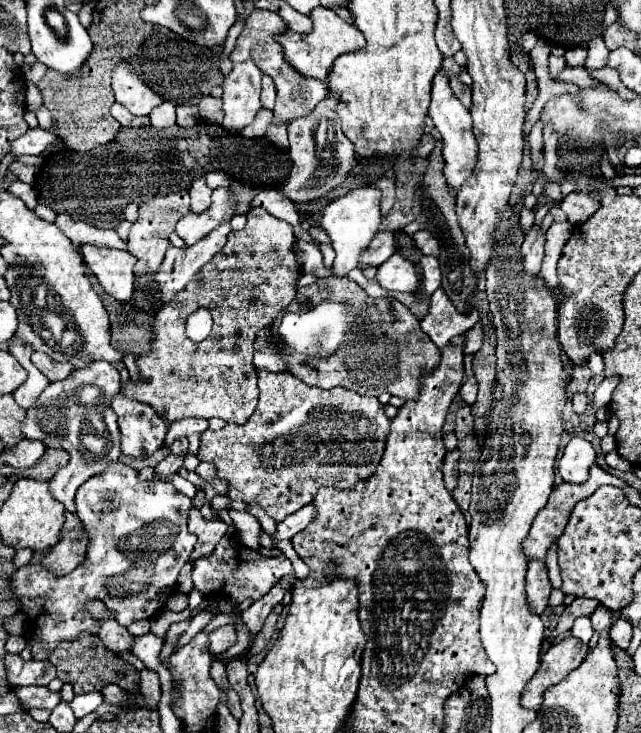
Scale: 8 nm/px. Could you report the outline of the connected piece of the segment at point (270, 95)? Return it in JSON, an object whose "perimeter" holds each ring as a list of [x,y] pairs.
{"perimeter":[[[270,76],[262,78],[262,108],[272,110],[274,108],[274,98],[276,98],[276,86]]]}

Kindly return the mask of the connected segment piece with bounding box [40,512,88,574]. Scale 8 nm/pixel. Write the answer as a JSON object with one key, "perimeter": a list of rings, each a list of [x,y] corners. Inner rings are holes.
{"perimeter":[[[66,512],[66,524],[62,532],[62,540],[42,558],[42,566],[48,570],[56,570],[58,574],[72,572],[76,566],[80,566],[86,558],[86,530],[82,528],[82,522],[76,514]]]}

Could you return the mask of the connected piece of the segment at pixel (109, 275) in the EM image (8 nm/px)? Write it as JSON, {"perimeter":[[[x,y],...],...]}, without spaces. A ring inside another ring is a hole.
{"perimeter":[[[82,244],[78,252],[84,258],[84,264],[98,278],[102,288],[114,296],[118,302],[128,302],[134,292],[134,264],[136,258],[124,250],[102,248],[94,244]]]}

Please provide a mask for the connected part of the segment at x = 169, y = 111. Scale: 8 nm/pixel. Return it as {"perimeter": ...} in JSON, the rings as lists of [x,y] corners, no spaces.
{"perimeter":[[[166,100],[162,106],[154,108],[152,114],[150,114],[150,124],[154,128],[167,128],[176,123],[175,106]]]}

